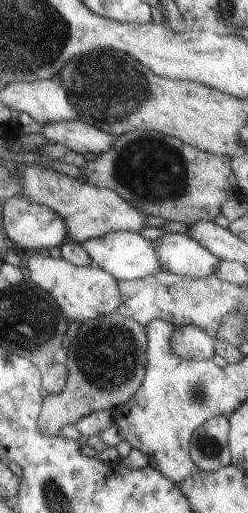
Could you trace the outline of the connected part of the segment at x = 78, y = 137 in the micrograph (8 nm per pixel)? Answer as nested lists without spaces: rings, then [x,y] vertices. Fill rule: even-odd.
[[[72,120],[72,122],[50,122],[50,124],[40,124],[42,130],[40,134],[54,144],[66,144],[74,152],[86,154],[92,152],[94,156],[100,156],[104,152],[110,152],[116,136],[108,134],[84,120]]]

